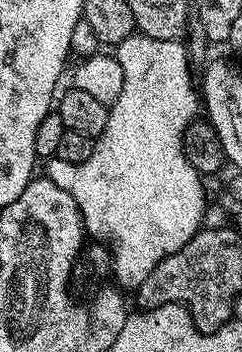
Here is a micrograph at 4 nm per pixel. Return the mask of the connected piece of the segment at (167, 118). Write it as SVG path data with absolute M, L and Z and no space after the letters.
M135 32L116 47L116 57L124 70L124 88L109 107L110 115L104 132L93 139L92 156L88 156L84 164L49 159L45 173L64 192L68 192L72 200L76 200L89 237L112 247L113 281L122 288L136 288L152 268L160 264L160 260L180 252L180 248L184 248L184 244L188 244L188 240L192 240L192 236L196 236L203 227L202 217L208 203L206 190L202 187L204 178L196 168L192 168L182 151L182 133L199 113L200 94L196 89L195 75L194 78L190 75L192 63L185 45L179 41L155 42L152 36Z

